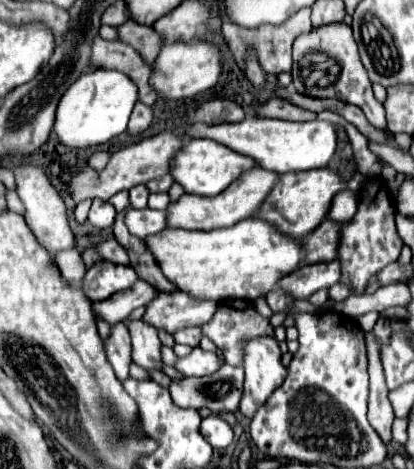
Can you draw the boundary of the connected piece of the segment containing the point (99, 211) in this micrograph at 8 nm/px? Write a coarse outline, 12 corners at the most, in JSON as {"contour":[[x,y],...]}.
{"contour":[[95,199],[89,221],[99,229],[113,225],[117,211],[109,201]]}

